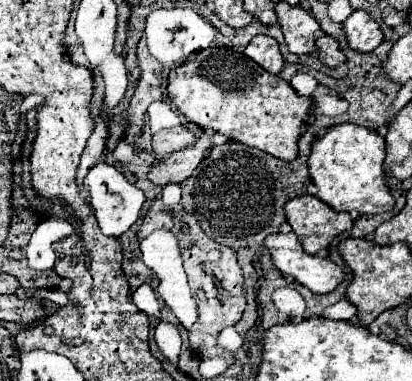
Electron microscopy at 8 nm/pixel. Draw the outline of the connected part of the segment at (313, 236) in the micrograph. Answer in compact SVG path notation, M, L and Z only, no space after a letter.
M313 195L295 197L285 205L287 221L309 255L327 249L331 241L353 227L349 213L337 213Z

